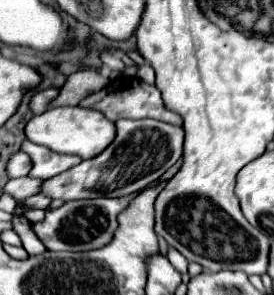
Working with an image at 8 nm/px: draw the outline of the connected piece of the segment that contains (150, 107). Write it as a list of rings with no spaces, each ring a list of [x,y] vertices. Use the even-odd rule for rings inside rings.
[[[126,75],[118,77],[112,83],[114,85],[108,85],[106,89],[102,89],[98,93],[92,93],[88,99],[82,99],[80,105],[82,107],[88,107],[88,109],[102,111],[110,121],[150,117],[150,119],[158,119],[158,121],[164,121],[164,123],[182,125],[182,117],[176,115],[176,113],[172,113],[172,111],[168,111],[166,105],[162,103],[162,97],[160,97],[160,91],[156,89],[156,85],[148,85],[142,79],[138,79],[138,77],[126,77]]]

